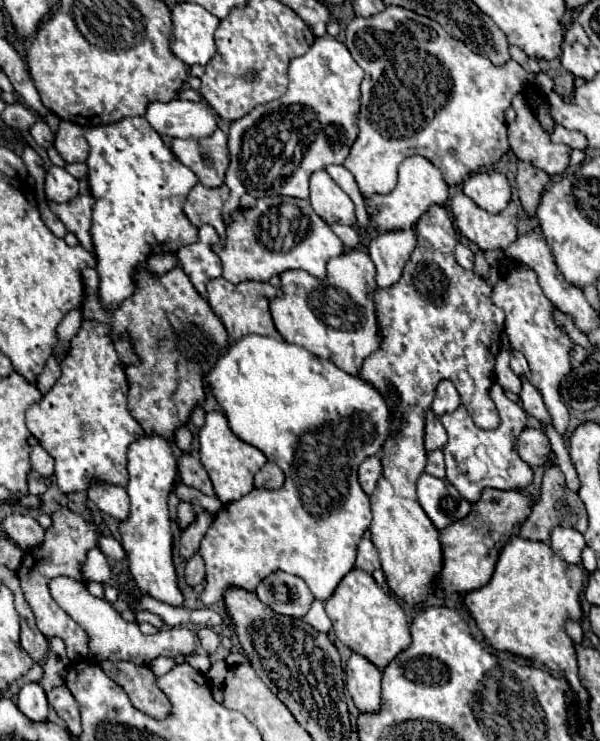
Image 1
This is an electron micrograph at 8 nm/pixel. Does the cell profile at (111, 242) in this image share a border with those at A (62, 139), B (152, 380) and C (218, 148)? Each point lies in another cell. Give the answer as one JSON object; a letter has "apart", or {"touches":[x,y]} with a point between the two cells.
{"A":{"touches":[88,144]},"B":{"touches":[124,300]},"C":{"touches":[182,163]}}

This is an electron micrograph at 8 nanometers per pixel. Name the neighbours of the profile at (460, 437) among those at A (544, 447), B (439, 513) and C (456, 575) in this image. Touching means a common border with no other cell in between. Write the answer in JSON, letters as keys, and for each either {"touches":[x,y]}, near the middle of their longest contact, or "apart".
{"A":{"touches":[518,453]},"B":{"touches":[458,491]},"C":{"touches":[496,489]}}

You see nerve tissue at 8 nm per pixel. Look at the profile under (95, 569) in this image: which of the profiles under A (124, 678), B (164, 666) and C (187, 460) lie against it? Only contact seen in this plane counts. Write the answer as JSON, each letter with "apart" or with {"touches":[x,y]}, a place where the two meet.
{"A":"apart","B":"apart","C":"apart"}

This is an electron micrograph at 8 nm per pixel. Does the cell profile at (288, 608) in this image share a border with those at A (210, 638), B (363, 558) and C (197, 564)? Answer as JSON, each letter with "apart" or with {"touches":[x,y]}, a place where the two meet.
{"A":"apart","B":"apart","C":"apart"}

